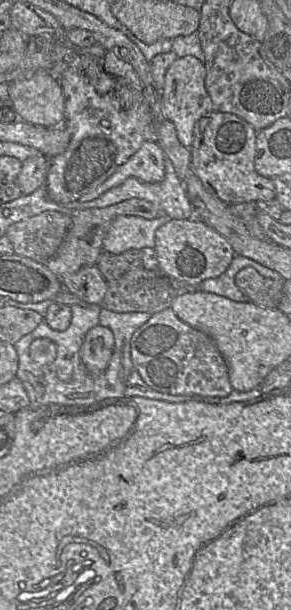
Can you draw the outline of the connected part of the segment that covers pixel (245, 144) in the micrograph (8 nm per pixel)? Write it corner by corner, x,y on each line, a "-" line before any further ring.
211,111
194,125
191,152
191,168
204,187
225,204
255,203
262,200
275,200
275,186
270,178
261,176
255,170
257,130
239,116
231,113

